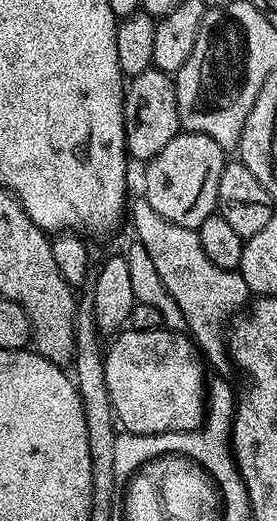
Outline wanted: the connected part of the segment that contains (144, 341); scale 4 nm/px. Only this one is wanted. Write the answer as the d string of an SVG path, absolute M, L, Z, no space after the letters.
M125 328L107 343L104 350L106 388L112 401L114 417L130 434L165 434L175 430L199 430L206 418L204 394L205 363L187 333L175 334L169 328L134 330Z

